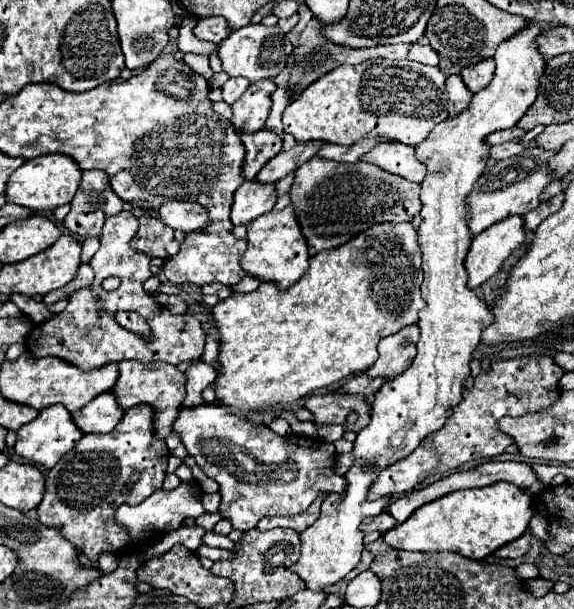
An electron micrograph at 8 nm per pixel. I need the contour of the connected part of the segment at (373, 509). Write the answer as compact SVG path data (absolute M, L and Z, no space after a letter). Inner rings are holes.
M529 21L525 29L521 29L517 35L513 35L511 39L507 39L505 43L499 45L497 53L495 53L495 77L489 83L489 87L485 87L483 91L473 95L473 101L469 105L467 111L459 113L457 117L449 117L443 123L435 125L435 129L429 133L429 137L417 145L417 159L421 163L425 163L427 167L427 175L425 181L421 183L421 227L417 229L419 233L419 247L421 247L421 257L423 257L423 301L425 307L419 311L419 327L421 327L421 339L417 343L417 357L411 363L411 367L407 371L403 371L399 377L395 377L393 381L383 383L383 387L375 393L375 401L373 401L373 409L371 409L371 421L365 429L359 431L357 441L355 441L355 465L347 471L345 479L347 479L347 493L345 495L327 495L323 505L321 505L321 515L319 519L307 527L301 533L301 557L299 561L291 567L293 573L297 573L303 581L305 587L311 591L325 591L329 585L335 585L337 581L341 581L351 569L357 567L357 563L361 561L361 551L363 551L363 531L359 531L359 525L365 517L375 517L379 513L383 513L389 507L389 499L381 497L377 501L367 501L367 493L369 493L369 485L373 483L373 479L377 479L379 471L385 469L387 465L391 465L393 461L407 457L411 451L415 451L419 447L419 443L429 435L439 431L445 421L449 419L449 415L453 413L453 407L461 401L461 391L463 391L463 383L469 377L469 361L471 361L471 353L479 339L481 339L481 331L483 327L487 327L487 323L493 323L493 315L491 309L487 307L487 303L483 299L479 299L469 287L467 287L467 271L465 271L465 255L469 251L469 243L471 243L471 233L467 227L467 197L475 185L475 181L481 177L487 159L489 159L489 145L485 143L485 137L497 129L509 129L515 127L515 123L525 115L525 111L529 109L529 105L537 99L537 85L539 85L539 77L543 75L545 69L545 57L537 51L535 45L535 37L541 33L539 23Z

